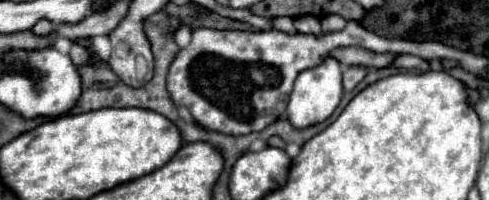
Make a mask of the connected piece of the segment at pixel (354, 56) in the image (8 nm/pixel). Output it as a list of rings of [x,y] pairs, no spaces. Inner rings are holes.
[[[338,48],[332,52],[332,58],[336,58],[338,62],[344,62],[348,66],[364,66],[364,68],[388,68],[396,62],[398,54],[394,52],[372,52],[366,48]]]

